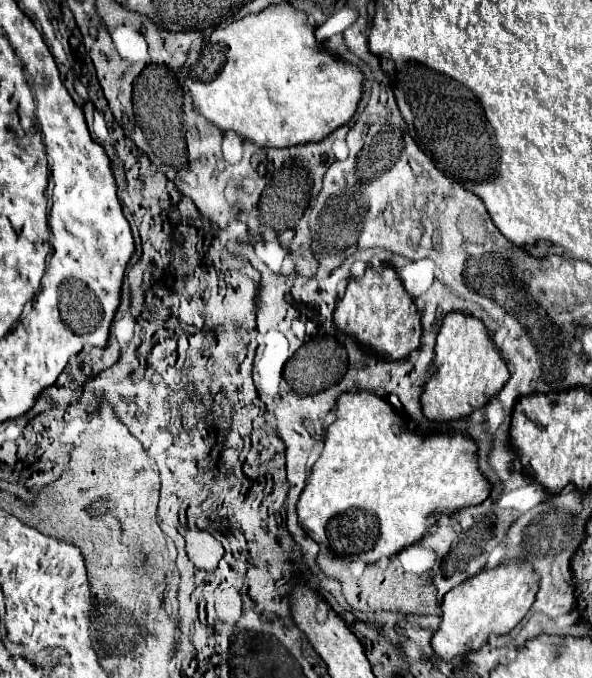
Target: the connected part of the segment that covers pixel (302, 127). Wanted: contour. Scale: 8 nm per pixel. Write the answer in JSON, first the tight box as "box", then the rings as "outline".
{"box":[178,5,364,147],"outline":[[[270,5],[266,7],[262,13],[258,15],[250,15],[250,17],[244,17],[240,21],[234,21],[230,23],[226,29],[216,29],[204,43],[200,49],[192,49],[188,53],[188,61],[186,65],[180,69],[180,75],[178,77],[184,77],[182,85],[184,89],[190,93],[192,97],[192,105],[194,109],[208,121],[212,123],[214,127],[218,127],[222,133],[228,133],[228,131],[234,131],[236,135],[240,135],[242,139],[246,141],[252,141],[254,145],[258,147],[294,147],[294,145],[304,145],[304,143],[316,143],[316,141],[322,141],[324,137],[328,137],[330,133],[334,133],[338,127],[342,127],[344,123],[350,121],[350,117],[354,115],[356,111],[356,105],[362,97],[362,81],[364,81],[364,75],[362,71],[356,67],[356,65],[346,65],[342,63],[340,59],[336,59],[334,55],[326,53],[324,47],[314,39],[314,27],[308,25],[306,17],[302,17],[302,13],[298,13],[296,9],[292,9],[290,5]]]}

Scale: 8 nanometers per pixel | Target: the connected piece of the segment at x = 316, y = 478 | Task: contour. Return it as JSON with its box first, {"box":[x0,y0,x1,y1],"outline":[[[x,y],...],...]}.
{"box":[298,391,490,565],"outline":[[[362,391],[362,393],[342,393],[336,401],[336,421],[326,429],[326,435],[324,435],[324,449],[318,457],[318,461],[314,463],[312,471],[310,471],[310,477],[306,481],[306,487],[298,499],[298,523],[302,525],[302,529],[308,533],[308,537],[312,537],[318,545],[326,547],[326,549],[332,549],[334,555],[338,557],[344,557],[348,555],[350,561],[362,561],[366,565],[382,559],[382,557],[392,557],[396,555],[398,551],[402,551],[404,547],[410,547],[414,543],[418,543],[422,539],[422,535],[428,531],[430,525],[434,525],[434,519],[440,517],[442,513],[454,513],[462,507],[470,507],[470,505],[478,505],[482,503],[488,493],[490,493],[490,485],[488,481],[484,479],[484,475],[478,471],[478,465],[476,465],[476,443],[460,433],[448,437],[448,435],[434,435],[434,437],[416,437],[416,435],[410,435],[404,427],[406,423],[402,421],[402,417],[394,411],[394,407],[386,401],[386,399],[380,399],[378,395],[374,393],[368,393],[368,391]]]}

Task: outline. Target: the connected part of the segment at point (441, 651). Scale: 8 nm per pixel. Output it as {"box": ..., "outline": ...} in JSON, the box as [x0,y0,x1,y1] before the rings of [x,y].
{"box":[432,563,538,661],"outline":[[[502,563],[464,581],[442,599],[442,623],[432,637],[434,655],[452,661],[468,651],[478,651],[490,635],[508,635],[532,607],[536,591],[538,575],[526,563]]]}

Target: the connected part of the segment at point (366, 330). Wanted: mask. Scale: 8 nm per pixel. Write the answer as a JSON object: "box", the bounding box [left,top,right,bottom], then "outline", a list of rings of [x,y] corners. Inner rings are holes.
{"box":[334,267,422,361],"outline":[[[368,267],[360,279],[350,281],[344,297],[336,305],[334,325],[340,333],[348,335],[358,345],[368,347],[390,361],[406,359],[414,349],[418,349],[422,337],[418,309],[404,291],[392,267],[384,267],[382,275]]]}

